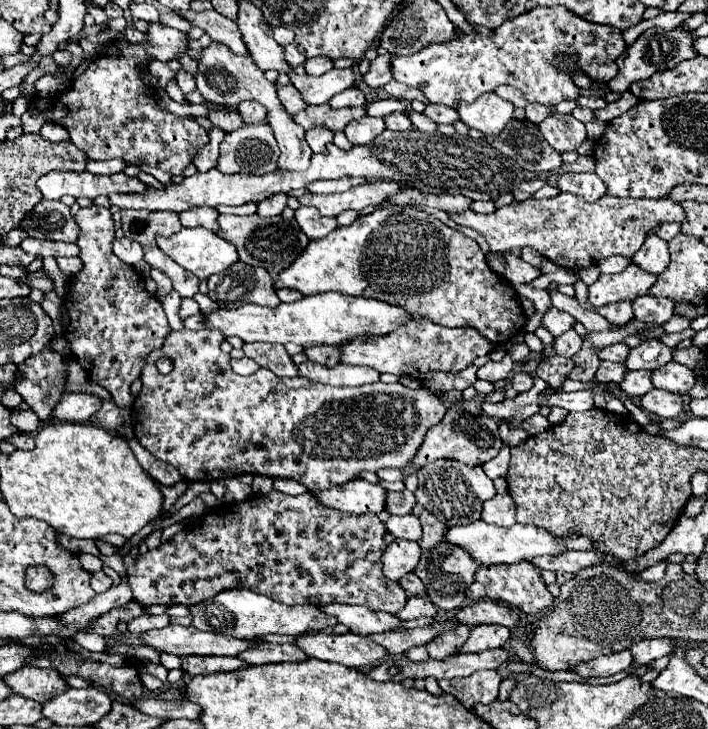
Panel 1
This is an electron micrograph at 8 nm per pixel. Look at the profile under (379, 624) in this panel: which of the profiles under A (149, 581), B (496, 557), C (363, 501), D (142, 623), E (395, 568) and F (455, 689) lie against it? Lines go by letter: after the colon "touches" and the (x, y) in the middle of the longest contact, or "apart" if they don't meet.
A: touches (358, 604)
B: apart
C: apart
D: apart
E: apart
F: apart

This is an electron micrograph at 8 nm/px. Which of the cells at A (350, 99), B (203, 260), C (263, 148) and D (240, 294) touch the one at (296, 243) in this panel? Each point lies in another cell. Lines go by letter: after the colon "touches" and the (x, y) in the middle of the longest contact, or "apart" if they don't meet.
A: apart
B: touches (228, 242)
C: apart
D: touches (257, 266)

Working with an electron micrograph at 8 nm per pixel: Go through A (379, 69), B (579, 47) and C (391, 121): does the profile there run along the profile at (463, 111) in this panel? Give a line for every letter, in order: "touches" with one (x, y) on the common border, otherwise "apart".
A: apart
B: touches (473, 100)
C: apart

